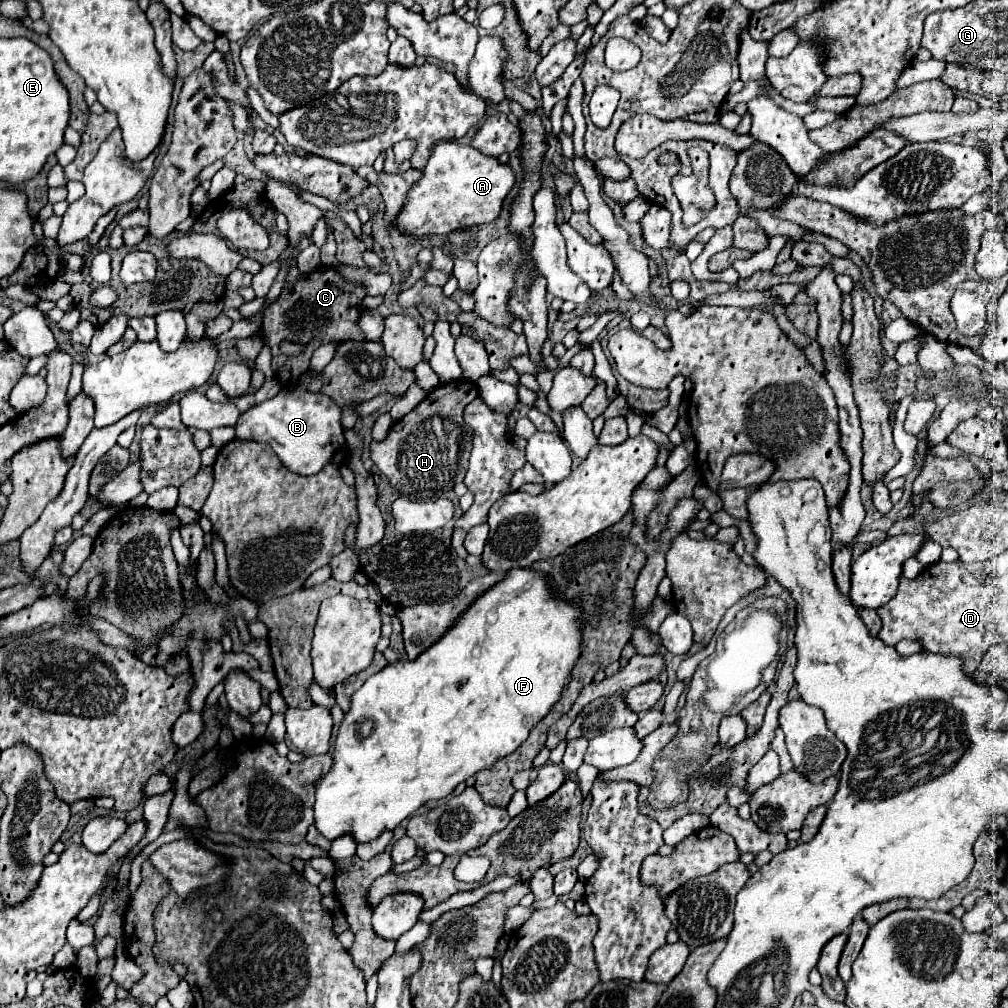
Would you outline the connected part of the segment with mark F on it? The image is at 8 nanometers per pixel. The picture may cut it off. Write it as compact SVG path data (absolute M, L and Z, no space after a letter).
M511 568L505 572L505 578L479 594L453 622L453 626L443 634L441 640L437 640L433 646L429 646L423 654L419 654L413 662L399 662L389 664L381 672L373 674L351 698L351 710L345 714L345 720L335 736L335 756L331 772L319 782L317 786L317 800L315 800L315 826L317 830L329 838L335 840L337 836L351 832L357 842L369 842L377 838L385 828L395 828L403 818L411 816L419 806L423 806L427 800L441 800L449 796L457 784L465 782L467 778L475 776L481 770L491 768L501 758L509 756L515 748L519 748L527 734L549 714L549 710L555 706L555 702L561 700L563 692L567 690L567 684L571 682L571 670L581 654L581 642L583 642L583 608L579 602L569 600L561 596L559 590L553 588L553 582L547 574L541 570L529 570L529 568Z

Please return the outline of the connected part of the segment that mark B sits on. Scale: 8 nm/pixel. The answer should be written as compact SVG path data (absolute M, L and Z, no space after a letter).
M281 388L275 398L251 406L239 416L235 424L235 438L269 444L283 466L303 476L317 474L327 462L343 464L347 456L341 408L329 396L303 388Z

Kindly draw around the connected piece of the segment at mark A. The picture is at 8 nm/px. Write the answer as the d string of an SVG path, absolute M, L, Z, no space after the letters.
M439 144L423 168L423 178L411 188L407 206L397 218L397 226L413 236L425 236L449 234L459 226L493 222L513 186L515 172L509 164L501 164L497 158L485 156L473 146Z

